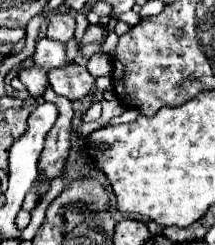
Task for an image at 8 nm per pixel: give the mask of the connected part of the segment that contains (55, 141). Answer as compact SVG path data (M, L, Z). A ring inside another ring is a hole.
M51 88L45 90L43 94L44 100L57 104L59 108L59 118L55 122L55 126L51 128L51 132L45 138L45 148L41 152L39 158L39 166L43 168L43 174L51 180L55 178L63 164L67 162L67 152L71 148L69 136L71 136L71 118L73 118L73 102L69 102L67 98L55 94Z

